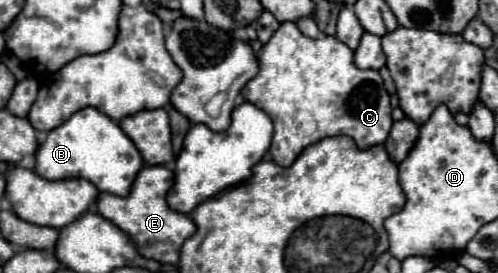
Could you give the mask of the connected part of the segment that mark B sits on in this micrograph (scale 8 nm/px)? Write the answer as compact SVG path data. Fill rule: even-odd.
M82 108L62 126L50 130L48 138L36 152L36 174L42 178L84 178L90 180L100 192L114 192L116 196L128 196L142 166L144 160L134 142L124 134L118 122L110 120L96 108Z

